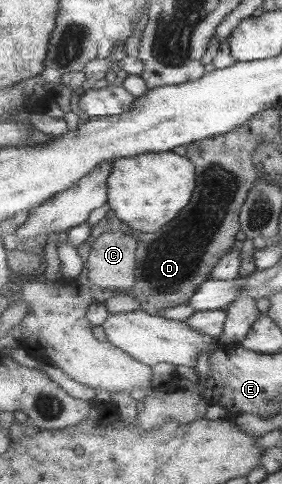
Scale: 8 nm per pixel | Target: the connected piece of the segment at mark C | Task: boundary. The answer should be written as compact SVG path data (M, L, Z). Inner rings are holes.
M108 231L92 241L88 278L99 287L130 289L137 284L138 241L120 231Z

